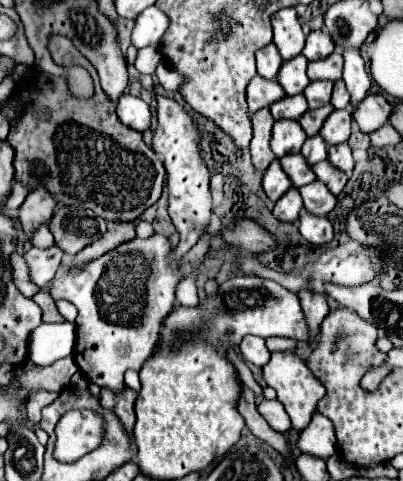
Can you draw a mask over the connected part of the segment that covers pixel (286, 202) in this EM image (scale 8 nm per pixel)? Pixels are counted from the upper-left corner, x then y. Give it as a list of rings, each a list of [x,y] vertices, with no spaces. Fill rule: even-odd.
[[[290,188],[274,206],[272,214],[280,220],[280,222],[296,222],[302,210],[302,196],[298,192],[298,188]]]

